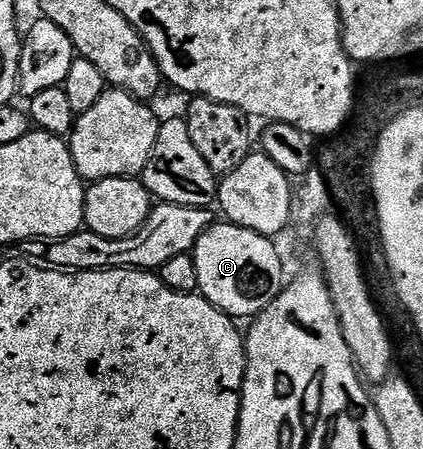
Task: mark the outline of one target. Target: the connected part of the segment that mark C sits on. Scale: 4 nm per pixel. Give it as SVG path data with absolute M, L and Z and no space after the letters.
M230 223L212 224L199 236L193 250L197 267L198 292L213 307L232 319L258 317L284 289L282 261L274 251L272 238Z

